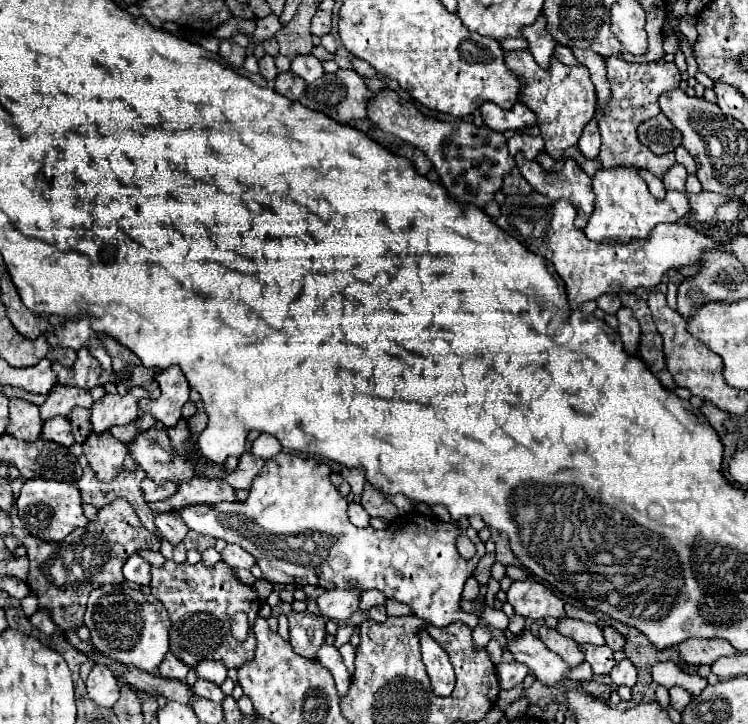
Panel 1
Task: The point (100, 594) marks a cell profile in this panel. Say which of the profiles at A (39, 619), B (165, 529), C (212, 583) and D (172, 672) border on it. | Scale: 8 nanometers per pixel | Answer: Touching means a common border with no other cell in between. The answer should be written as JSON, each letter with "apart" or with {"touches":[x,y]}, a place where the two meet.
{"A":"apart","B":"apart","C":{"touches":[168,617]},"D":{"touches":[161,662]}}

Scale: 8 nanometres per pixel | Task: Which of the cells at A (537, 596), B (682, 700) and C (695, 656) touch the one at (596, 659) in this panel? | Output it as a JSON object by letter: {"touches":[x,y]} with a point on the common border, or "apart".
{"A":"apart","B":"apart","C":"apart"}

